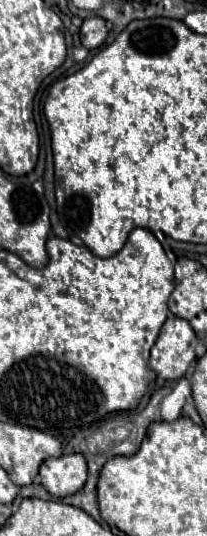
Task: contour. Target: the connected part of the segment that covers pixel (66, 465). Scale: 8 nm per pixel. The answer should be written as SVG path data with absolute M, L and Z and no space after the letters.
M63 454L59 458L47 458L41 464L39 478L41 478L41 484L47 488L47 492L53 494L53 496L63 498L63 496L75 494L75 492L79 492L85 486L85 480L87 480L87 462L85 462L85 456L83 454Z

